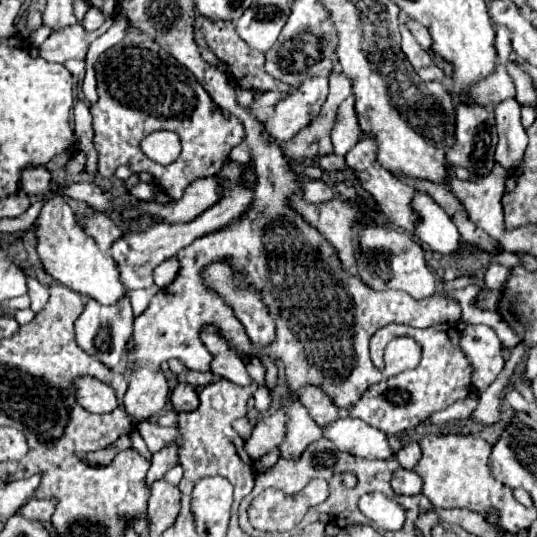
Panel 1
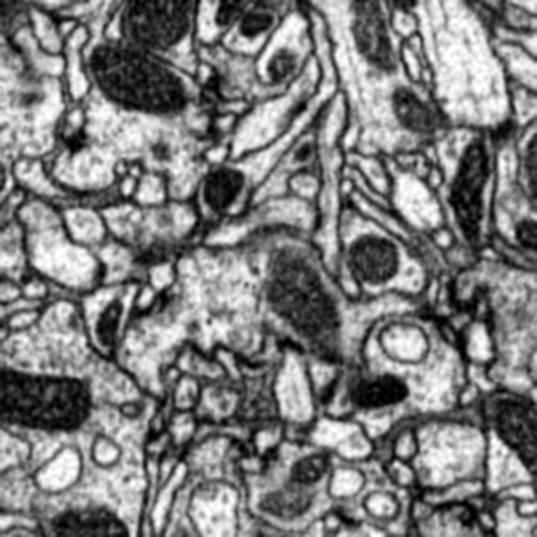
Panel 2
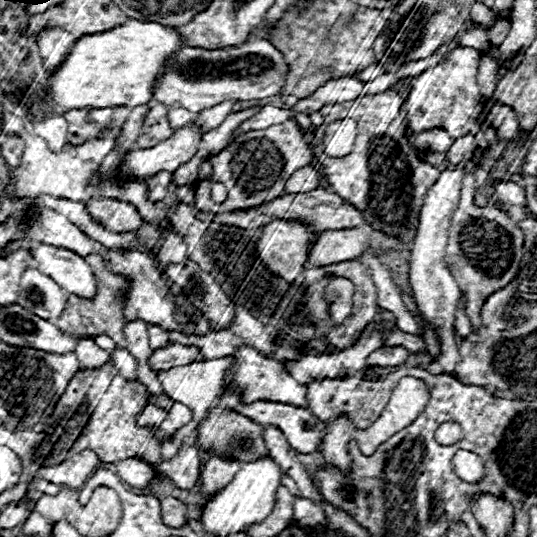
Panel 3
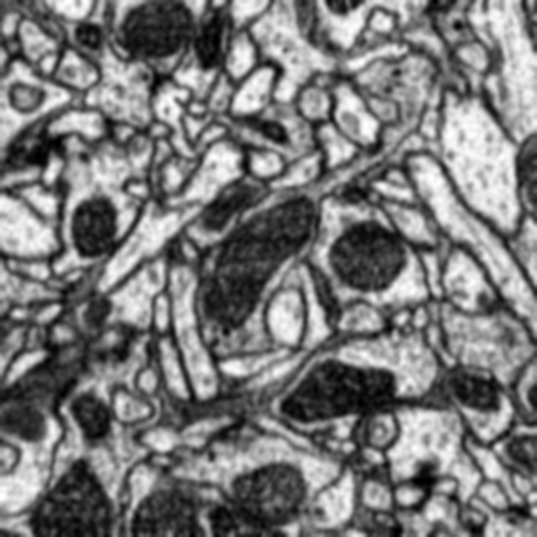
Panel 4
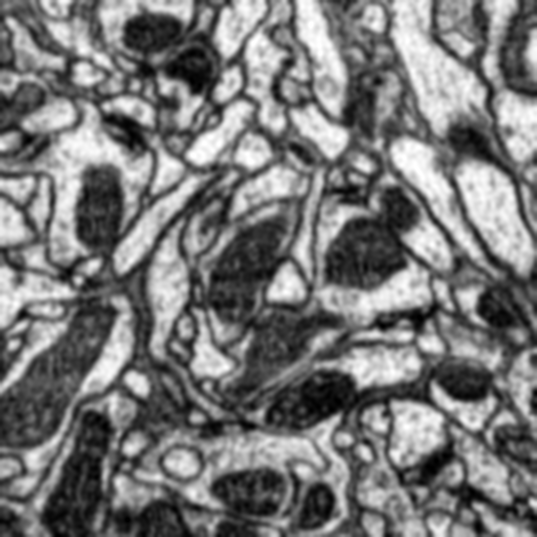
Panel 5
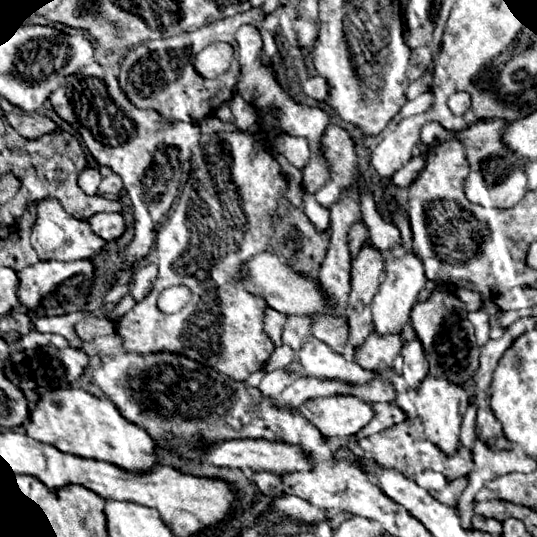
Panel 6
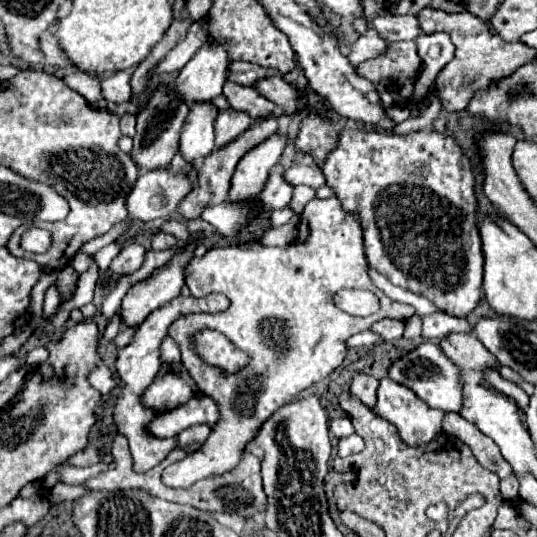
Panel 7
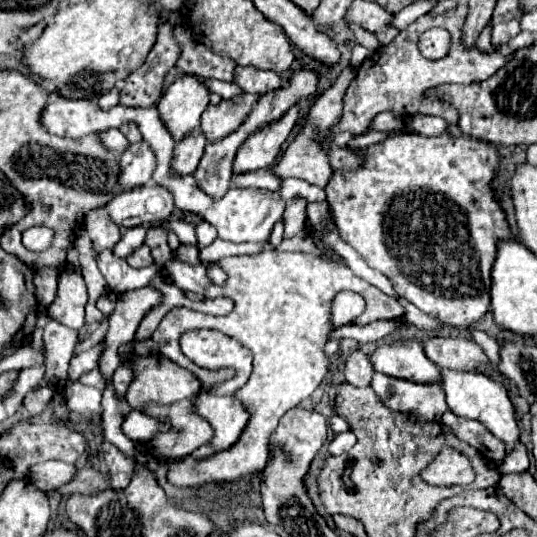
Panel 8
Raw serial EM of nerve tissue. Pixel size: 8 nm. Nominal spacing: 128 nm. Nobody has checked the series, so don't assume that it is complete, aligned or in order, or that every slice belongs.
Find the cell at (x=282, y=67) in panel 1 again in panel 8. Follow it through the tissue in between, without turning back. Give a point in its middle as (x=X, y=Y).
(x=145, y=205)

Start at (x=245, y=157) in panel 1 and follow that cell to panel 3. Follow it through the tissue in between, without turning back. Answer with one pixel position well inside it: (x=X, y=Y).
(x=158, y=335)

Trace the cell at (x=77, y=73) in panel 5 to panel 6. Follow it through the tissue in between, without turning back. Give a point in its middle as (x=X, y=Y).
(x=491, y=353)

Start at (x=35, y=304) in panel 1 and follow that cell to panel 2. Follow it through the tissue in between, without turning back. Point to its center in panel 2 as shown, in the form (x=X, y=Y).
(x=4, y=250)

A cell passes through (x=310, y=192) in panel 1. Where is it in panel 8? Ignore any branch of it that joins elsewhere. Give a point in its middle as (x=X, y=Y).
(x=219, y=121)

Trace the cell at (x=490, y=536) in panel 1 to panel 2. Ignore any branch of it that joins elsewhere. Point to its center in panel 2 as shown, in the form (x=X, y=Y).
(x=420, y=509)

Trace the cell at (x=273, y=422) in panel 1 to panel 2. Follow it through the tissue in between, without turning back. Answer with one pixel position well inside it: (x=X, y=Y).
(x=265, y=440)

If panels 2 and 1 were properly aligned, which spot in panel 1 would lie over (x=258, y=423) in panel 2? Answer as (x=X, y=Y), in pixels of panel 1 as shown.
(x=255, y=423)

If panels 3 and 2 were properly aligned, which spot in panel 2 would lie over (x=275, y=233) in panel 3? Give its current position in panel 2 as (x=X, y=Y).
(x=304, y=275)

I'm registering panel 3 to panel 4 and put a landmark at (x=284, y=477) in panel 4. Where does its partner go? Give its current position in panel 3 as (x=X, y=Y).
(x=476, y=247)

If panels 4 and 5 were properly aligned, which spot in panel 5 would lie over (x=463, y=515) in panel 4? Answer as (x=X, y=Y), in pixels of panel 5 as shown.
(x=463, y=515)

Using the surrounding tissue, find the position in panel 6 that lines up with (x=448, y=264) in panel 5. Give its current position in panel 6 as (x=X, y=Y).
(x=130, y=382)

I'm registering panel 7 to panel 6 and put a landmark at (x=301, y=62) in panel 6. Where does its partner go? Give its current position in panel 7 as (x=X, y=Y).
(x=116, y=412)

